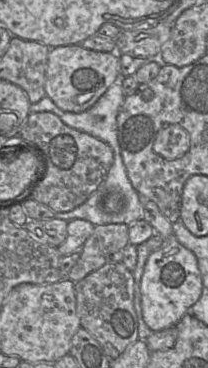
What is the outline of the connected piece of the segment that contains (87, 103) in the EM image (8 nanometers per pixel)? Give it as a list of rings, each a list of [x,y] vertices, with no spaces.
[[[81,45],[50,48],[45,74],[45,93],[62,111],[82,113],[91,108],[114,83],[119,82],[119,54],[86,49]]]

